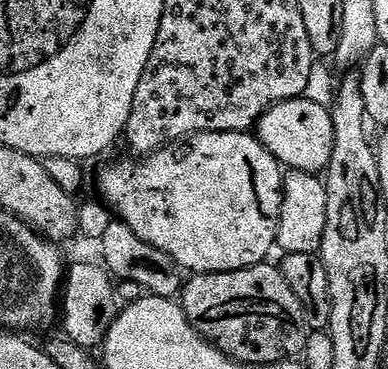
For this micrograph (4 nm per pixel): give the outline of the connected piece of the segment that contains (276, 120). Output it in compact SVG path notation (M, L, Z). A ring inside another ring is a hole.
M307 99L282 100L259 119L257 139L277 158L284 169L293 172L322 173L333 154L333 118L329 108Z

